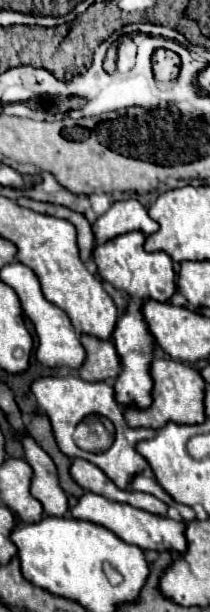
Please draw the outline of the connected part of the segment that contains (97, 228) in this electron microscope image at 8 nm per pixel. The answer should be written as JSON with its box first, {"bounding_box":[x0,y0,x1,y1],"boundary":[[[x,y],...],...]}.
{"bounding_box":[94,200,158,244],"boundary":[[[124,200],[114,202],[106,214],[102,214],[94,222],[94,236],[98,244],[104,244],[106,240],[126,234],[126,232],[142,232],[142,234],[154,234],[158,230],[158,224],[148,216],[146,208],[138,200]]]}

